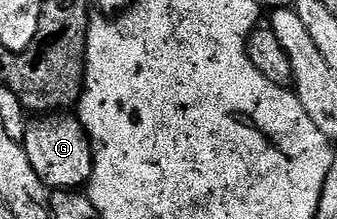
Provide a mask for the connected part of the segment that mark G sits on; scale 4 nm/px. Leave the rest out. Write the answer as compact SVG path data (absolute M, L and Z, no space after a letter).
M68 112L33 117L22 145L34 172L38 172L45 186L52 190L75 191L87 187L92 178L92 141L79 117Z

